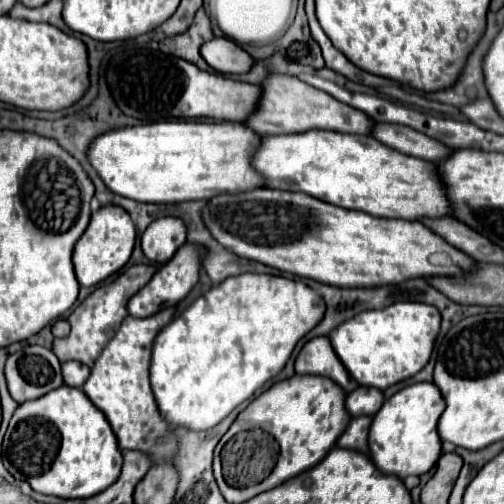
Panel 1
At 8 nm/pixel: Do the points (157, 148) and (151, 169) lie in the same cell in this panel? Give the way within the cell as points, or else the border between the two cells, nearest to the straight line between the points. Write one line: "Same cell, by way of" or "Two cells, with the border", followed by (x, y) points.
Same cell, by way of (150, 158)

